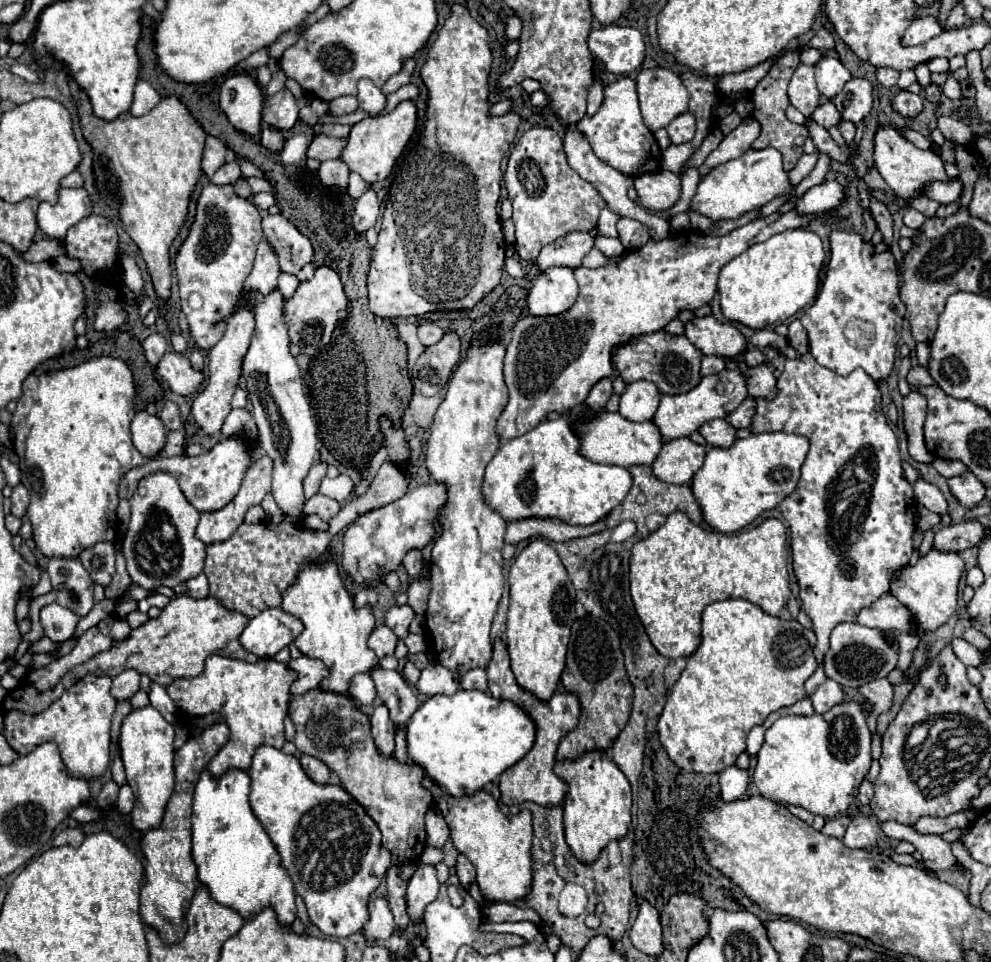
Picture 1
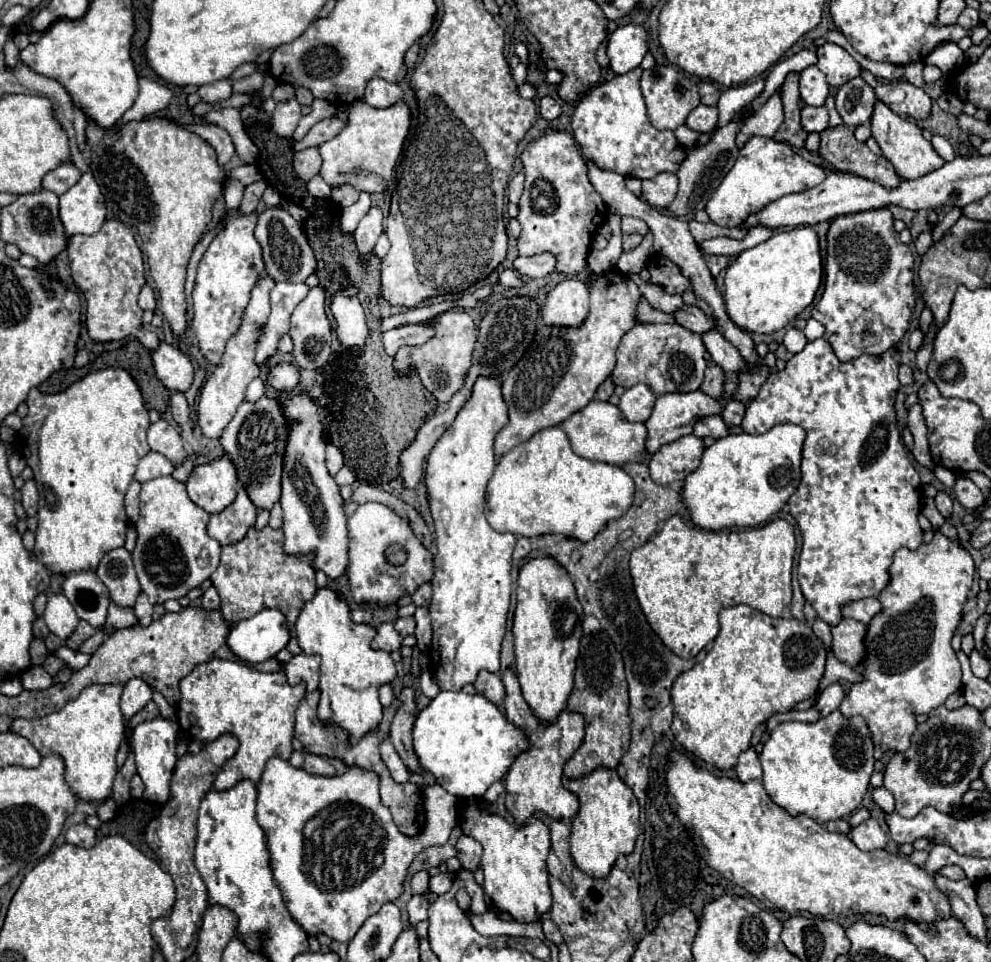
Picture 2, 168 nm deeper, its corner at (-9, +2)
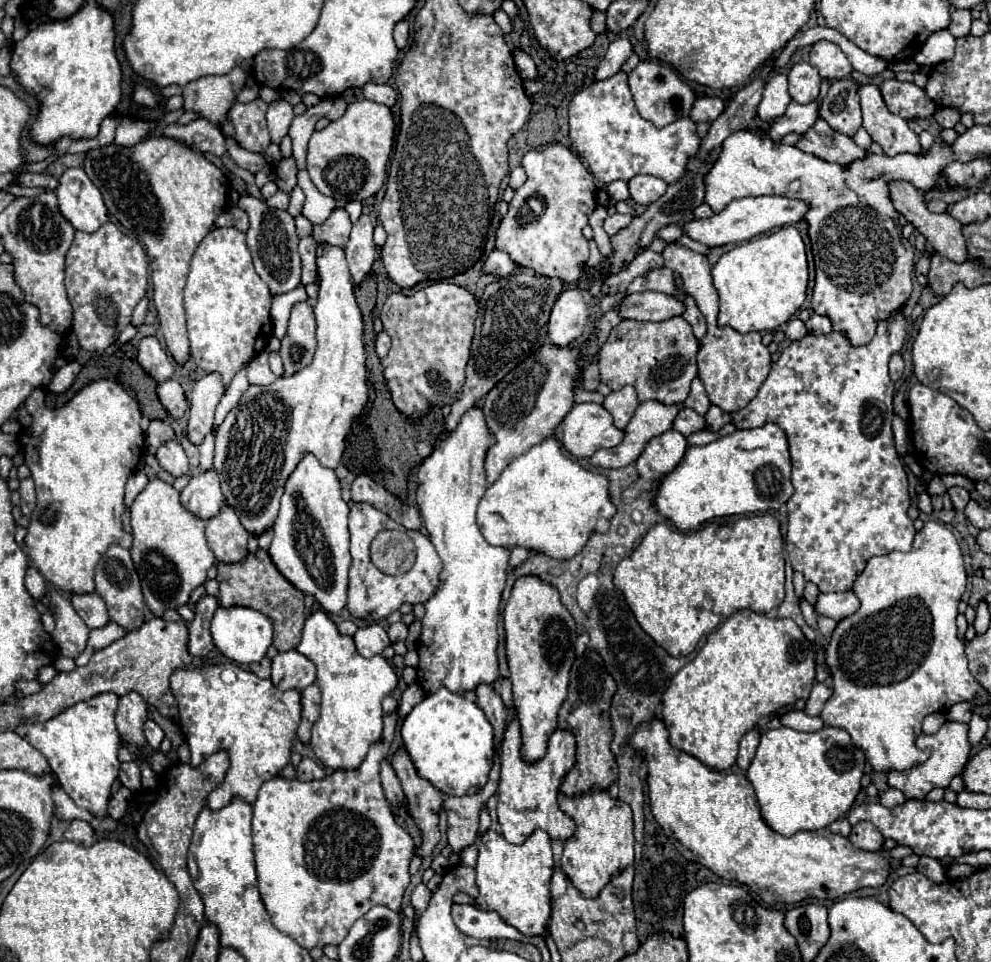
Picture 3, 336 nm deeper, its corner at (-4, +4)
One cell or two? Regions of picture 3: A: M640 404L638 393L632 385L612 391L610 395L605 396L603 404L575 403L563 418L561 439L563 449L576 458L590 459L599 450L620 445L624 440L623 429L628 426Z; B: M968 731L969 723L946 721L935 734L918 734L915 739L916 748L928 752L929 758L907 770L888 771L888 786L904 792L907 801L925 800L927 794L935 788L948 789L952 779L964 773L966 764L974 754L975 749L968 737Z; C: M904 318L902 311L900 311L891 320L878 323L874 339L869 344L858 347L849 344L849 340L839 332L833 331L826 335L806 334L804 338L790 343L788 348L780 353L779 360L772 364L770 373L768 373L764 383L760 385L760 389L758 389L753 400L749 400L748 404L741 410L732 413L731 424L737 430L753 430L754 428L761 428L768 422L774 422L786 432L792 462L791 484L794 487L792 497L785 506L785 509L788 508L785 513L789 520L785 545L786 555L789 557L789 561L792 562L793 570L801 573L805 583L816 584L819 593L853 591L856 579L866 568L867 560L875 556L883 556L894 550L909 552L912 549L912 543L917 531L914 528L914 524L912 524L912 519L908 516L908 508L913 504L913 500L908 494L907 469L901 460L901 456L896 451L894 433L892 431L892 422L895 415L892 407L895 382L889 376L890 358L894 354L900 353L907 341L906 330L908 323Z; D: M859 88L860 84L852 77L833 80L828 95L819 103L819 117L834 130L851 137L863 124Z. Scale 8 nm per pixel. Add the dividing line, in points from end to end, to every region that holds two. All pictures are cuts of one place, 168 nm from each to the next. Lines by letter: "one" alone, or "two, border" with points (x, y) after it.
A: two, border (603, 404), (603, 407), (612, 416), (612, 421), (622, 429)
B: one
C: one
D: one

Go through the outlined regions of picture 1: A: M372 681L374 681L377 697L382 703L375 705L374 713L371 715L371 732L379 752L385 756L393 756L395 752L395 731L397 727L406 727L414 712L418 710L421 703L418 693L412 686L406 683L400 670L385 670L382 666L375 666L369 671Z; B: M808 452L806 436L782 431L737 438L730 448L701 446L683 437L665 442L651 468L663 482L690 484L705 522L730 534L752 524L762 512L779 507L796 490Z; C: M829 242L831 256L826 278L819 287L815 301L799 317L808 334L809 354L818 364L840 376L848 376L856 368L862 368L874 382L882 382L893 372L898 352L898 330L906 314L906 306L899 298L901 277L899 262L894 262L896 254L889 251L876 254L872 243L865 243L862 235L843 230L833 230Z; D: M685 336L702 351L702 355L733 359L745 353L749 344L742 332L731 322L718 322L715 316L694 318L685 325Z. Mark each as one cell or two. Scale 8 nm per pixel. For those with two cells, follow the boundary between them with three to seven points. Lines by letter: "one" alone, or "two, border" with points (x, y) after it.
A: two, border (382, 703), (387, 708), (388, 715), (396, 727)
B: two, border (708, 447), (703, 464), (693, 474), (690, 483)
C: one
D: one

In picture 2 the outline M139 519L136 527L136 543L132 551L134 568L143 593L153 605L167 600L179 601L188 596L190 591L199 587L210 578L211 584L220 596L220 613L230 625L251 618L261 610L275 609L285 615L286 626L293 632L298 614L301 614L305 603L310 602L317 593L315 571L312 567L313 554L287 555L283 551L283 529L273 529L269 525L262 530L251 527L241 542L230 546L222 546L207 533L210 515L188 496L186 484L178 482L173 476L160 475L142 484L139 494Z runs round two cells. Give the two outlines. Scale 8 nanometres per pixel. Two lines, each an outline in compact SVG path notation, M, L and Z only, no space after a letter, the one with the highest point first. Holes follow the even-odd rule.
M171 474L160 475L160 477L144 482L139 500L139 519L134 523L136 543L132 551L139 585L153 605L164 605L167 600L179 601L210 578L213 571L219 566L222 554L221 544L214 538L210 538L206 529L210 515L190 500L186 484L178 482Z
M269 525L265 526L262 530L251 527L247 531L245 538L241 539L241 542L230 546L222 546L219 566L211 574L210 581L220 596L220 613L230 625L251 618L251 616L258 614L261 610L275 609L285 615L288 630L294 631L298 614L301 614L301 609L305 607L305 603L310 602L314 598L318 588L315 584L316 570L313 570L312 567L314 555L285 554L283 551L284 538L283 529L273 529Z

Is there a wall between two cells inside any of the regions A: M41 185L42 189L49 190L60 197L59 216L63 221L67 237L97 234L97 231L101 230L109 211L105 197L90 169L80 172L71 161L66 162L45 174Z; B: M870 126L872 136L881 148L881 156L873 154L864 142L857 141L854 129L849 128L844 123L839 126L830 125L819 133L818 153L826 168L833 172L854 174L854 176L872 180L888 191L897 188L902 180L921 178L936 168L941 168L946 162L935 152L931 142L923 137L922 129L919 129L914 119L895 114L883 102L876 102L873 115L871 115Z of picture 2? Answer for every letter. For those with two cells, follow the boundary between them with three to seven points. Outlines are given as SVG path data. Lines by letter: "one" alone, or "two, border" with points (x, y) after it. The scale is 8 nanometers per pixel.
A: two, border (82, 172), (74, 184), (60, 197)
B: two, border (881, 155), (890, 163), (902, 179)

